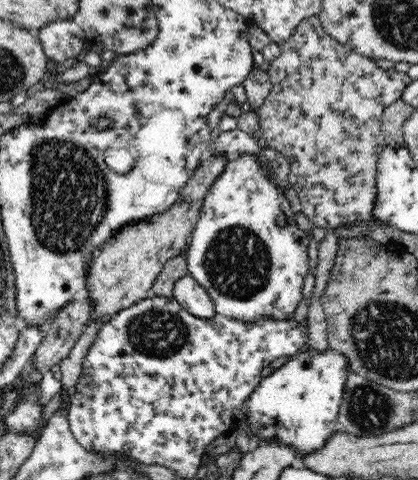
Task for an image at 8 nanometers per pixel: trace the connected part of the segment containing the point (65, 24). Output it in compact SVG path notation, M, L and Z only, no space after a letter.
M73 19L49 22L39 32L48 60L54 60L58 64L76 57L83 48L89 47L85 31Z

